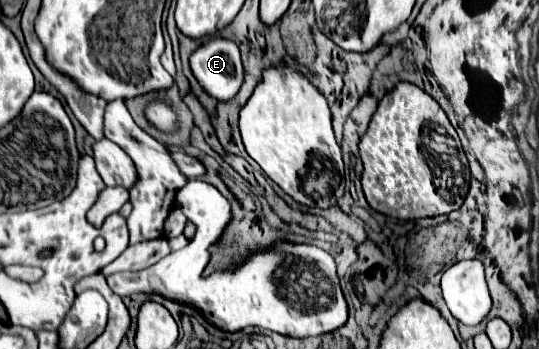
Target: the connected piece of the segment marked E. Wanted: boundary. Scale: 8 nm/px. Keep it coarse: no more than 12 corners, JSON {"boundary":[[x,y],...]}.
{"boundary":[[216,37],[190,55],[204,91],[230,101],[244,69],[234,41]]}

